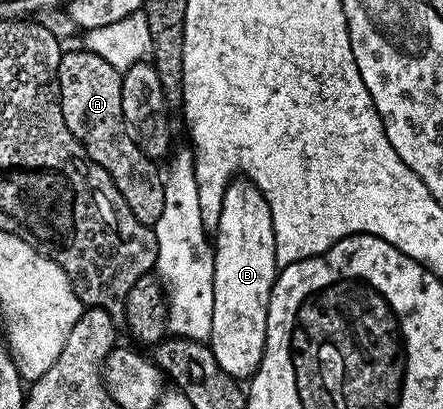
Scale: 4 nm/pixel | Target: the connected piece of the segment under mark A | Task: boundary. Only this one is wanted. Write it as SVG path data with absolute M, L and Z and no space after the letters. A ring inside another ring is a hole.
M64 51L59 57L59 101L65 126L69 126L71 133L83 142L89 158L93 158L93 162L97 162L97 166L113 178L113 186L121 190L121 198L125 198L125 206L133 210L133 218L154 226L165 207L165 176L161 168L159 170L160 165L141 154L133 138L125 134L125 118L121 114L123 77L120 69L105 62L105 58L97 58L97 54L78 51Z

